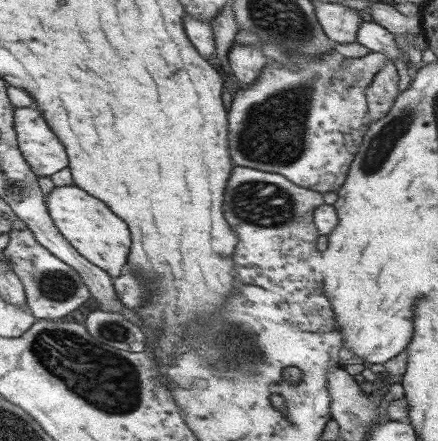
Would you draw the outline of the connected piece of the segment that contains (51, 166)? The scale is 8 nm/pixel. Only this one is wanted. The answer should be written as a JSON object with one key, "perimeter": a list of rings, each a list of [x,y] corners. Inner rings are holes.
{"perimeter":[[[33,107],[18,108],[16,126],[21,149],[33,171],[41,178],[55,175],[72,165],[67,147],[41,111]]]}

